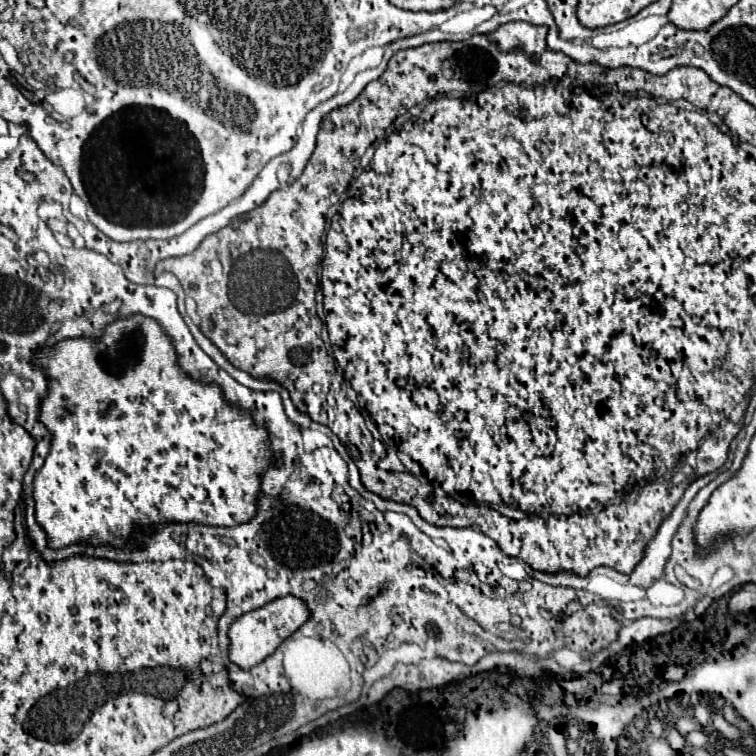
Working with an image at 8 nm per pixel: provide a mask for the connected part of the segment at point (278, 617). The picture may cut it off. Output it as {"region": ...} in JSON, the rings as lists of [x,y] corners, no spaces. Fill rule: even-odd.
{"region":[[[282,596],[276,598],[256,610],[250,610],[236,618],[228,630],[228,658],[240,668],[252,668],[268,658],[290,634],[294,634],[304,622],[308,620],[306,604],[296,596]]]}

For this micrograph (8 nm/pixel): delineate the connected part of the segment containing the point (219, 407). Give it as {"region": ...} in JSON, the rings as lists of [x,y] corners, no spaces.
{"region":[[[132,314],[128,318],[118,318],[114,320],[112,324],[106,326],[106,330],[102,332],[100,338],[66,338],[66,340],[60,340],[56,342],[54,346],[40,346],[34,354],[34,366],[36,368],[42,368],[44,374],[46,374],[46,380],[48,380],[48,394],[40,400],[40,416],[38,420],[46,426],[46,430],[50,432],[50,452],[44,460],[44,466],[36,472],[34,476],[34,502],[36,502],[36,522],[40,524],[40,528],[46,532],[46,538],[48,538],[48,546],[58,550],[58,548],[64,548],[64,546],[70,546],[70,544],[92,544],[92,546],[114,546],[114,548],[122,548],[126,546],[132,538],[134,538],[134,532],[136,530],[144,530],[144,532],[150,532],[148,528],[156,526],[156,524],[176,524],[176,522],[196,522],[196,524],[208,524],[208,526],[238,526],[238,524],[246,524],[250,522],[256,512],[258,512],[258,498],[262,494],[262,474],[272,468],[272,466],[280,466],[280,460],[274,462],[274,450],[270,446],[270,436],[268,436],[268,430],[266,426],[258,426],[252,418],[252,414],[244,408],[238,408],[238,406],[232,406],[228,400],[224,400],[224,392],[222,388],[216,384],[216,382],[198,382],[194,378],[190,378],[178,364],[178,354],[174,350],[174,344],[172,344],[172,338],[164,332],[164,328],[158,324],[158,320],[154,318],[148,318],[148,316],[142,316],[142,314]]]}

